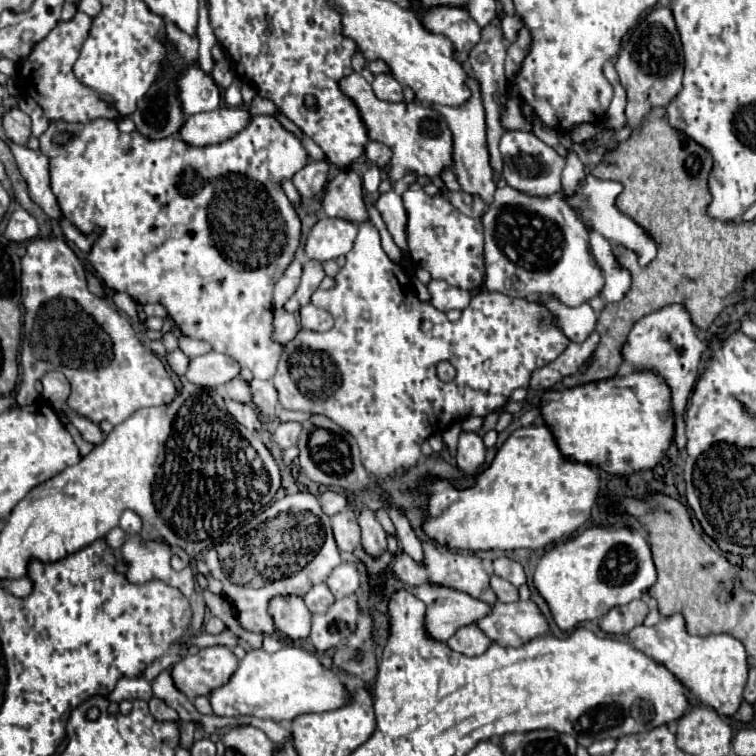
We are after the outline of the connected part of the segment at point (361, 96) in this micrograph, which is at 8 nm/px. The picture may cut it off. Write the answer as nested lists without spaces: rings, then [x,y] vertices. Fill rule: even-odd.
[[[350,73],[348,77],[340,79],[340,89],[358,107],[362,123],[368,131],[368,139],[380,141],[392,149],[390,173],[388,173],[388,179],[384,179],[380,183],[380,189],[378,189],[380,193],[390,191],[392,183],[410,171],[414,171],[418,175],[426,175],[426,177],[436,177],[436,175],[440,175],[440,171],[444,167],[452,167],[450,129],[448,129],[444,117],[436,109],[416,103],[416,101],[412,101],[412,103],[380,101],[380,99],[376,99],[370,83],[360,73]]]

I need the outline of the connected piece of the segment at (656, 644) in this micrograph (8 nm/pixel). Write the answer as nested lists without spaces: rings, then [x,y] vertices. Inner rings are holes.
[[[680,615],[662,619],[654,627],[638,625],[628,633],[630,643],[650,659],[662,663],[682,685],[698,699],[700,705],[712,707],[718,715],[732,717],[740,703],[744,685],[748,679],[748,663],[744,645],[732,635],[706,635],[694,637],[686,633],[686,625]]]

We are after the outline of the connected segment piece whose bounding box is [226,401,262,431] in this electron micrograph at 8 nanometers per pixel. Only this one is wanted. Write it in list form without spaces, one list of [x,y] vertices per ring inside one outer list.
[[[228,401],[226,407],[228,407],[228,413],[230,413],[240,425],[244,425],[244,427],[248,427],[248,429],[254,429],[254,431],[260,431],[262,425],[260,425],[258,413],[256,413],[256,409],[254,409],[252,405],[238,405],[236,401]]]

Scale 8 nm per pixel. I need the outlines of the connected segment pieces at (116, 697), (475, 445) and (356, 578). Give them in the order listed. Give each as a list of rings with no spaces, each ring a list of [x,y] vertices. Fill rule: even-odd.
[[[122,677],[116,685],[116,689],[108,695],[110,701],[124,701],[124,699],[142,699],[150,701],[152,699],[152,687],[146,679],[142,677]]]
[[[462,431],[458,439],[458,451],[456,451],[456,463],[466,473],[476,473],[478,467],[484,463],[484,443],[482,437],[474,431]]]
[[[342,563],[338,565],[330,577],[328,577],[328,589],[332,591],[332,595],[336,599],[342,599],[342,597],[348,597],[348,595],[354,595],[358,585],[360,585],[360,575],[358,575],[358,569],[350,563]]]

